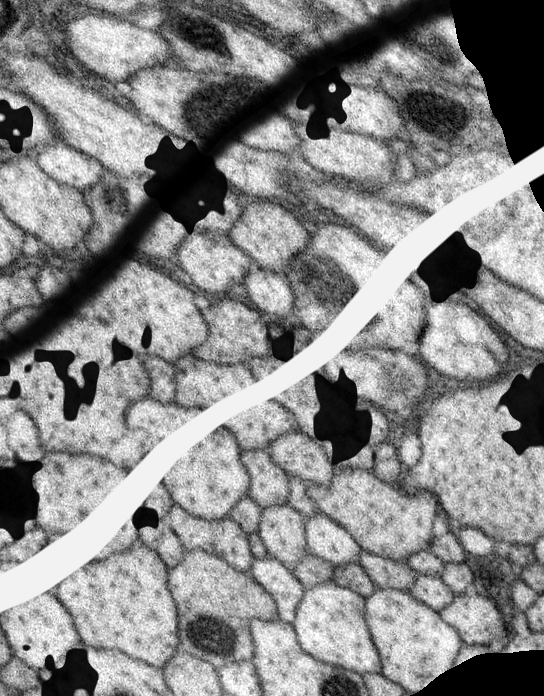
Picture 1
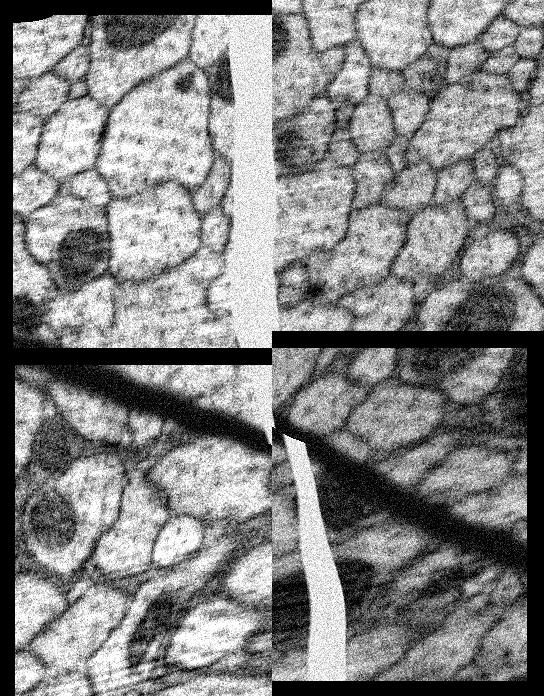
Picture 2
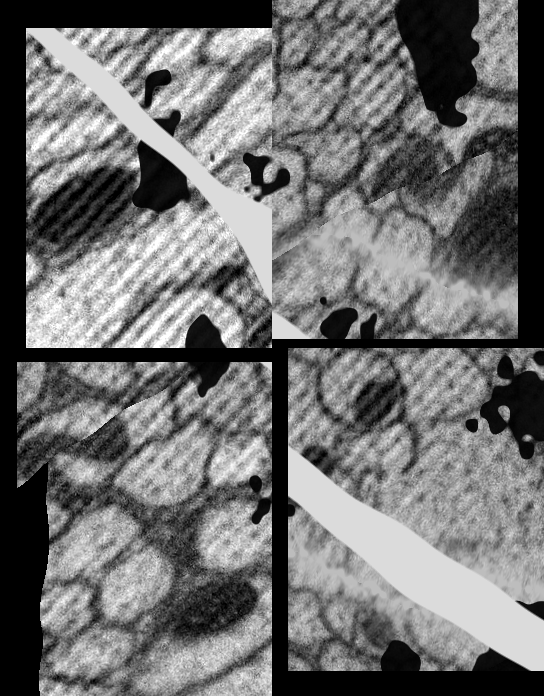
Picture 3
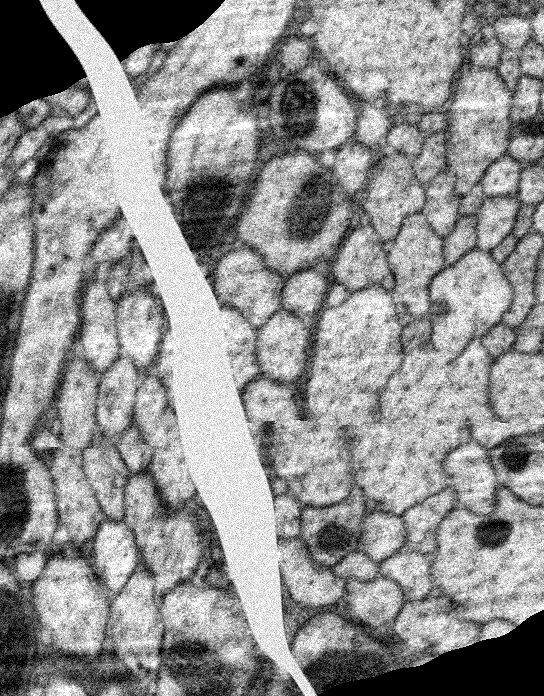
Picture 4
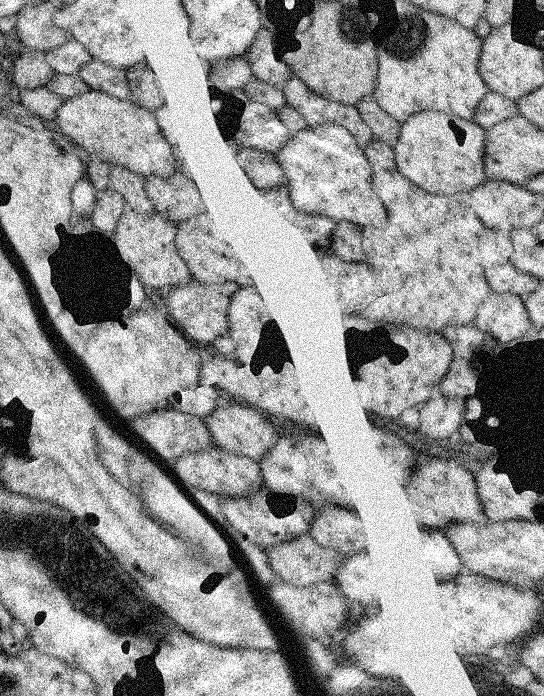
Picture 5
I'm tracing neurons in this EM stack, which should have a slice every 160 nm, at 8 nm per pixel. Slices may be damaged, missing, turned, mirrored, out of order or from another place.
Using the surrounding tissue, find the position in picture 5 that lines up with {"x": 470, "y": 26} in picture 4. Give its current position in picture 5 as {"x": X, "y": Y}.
{"x": 15, "y": 107}

